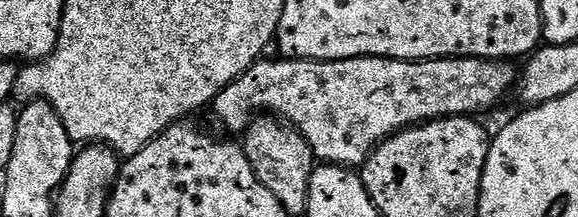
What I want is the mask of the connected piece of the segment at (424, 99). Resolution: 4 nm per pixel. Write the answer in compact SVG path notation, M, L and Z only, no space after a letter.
M360 56L354 60L290 60L288 58L276 58L268 60L262 58L257 63L251 65L238 80L232 80L226 88L214 98L211 111L217 115L217 120L226 128L226 133L241 134L248 128L249 123L258 114L272 114L296 128L299 135L308 142L313 151L314 157L318 161L327 164L339 164L343 168L350 170L364 165L384 140L394 136L397 132L404 132L405 129L424 124L426 120L441 120L445 116L467 116L472 117L473 112L489 112L508 92L514 91L519 80L518 69L508 60L484 60L483 58L467 58L466 56L451 56L447 60L386 60L384 56Z

